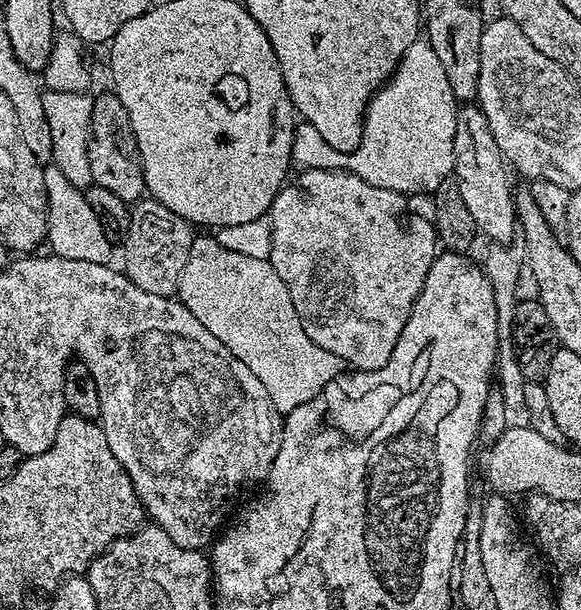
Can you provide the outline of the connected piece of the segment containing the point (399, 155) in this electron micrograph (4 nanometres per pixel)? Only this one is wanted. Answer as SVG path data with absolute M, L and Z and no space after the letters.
M420 37L408 45L394 74L371 99L362 125L362 140L356 150L332 149L311 123L302 121L294 129L290 158L293 166L302 171L351 171L368 181L368 185L397 191L399 195L429 196L451 178L459 106L452 85L448 85L444 65L436 57L436 49Z

